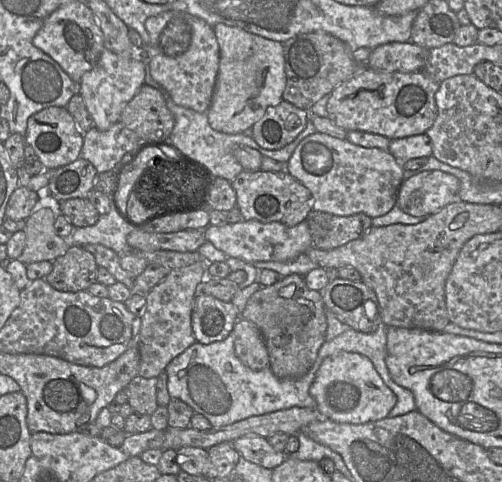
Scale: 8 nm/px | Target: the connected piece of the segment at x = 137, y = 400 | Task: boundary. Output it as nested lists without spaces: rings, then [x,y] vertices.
[[[134,377],[126,387],[128,404],[140,414],[151,416],[159,407],[157,403],[157,378]]]

